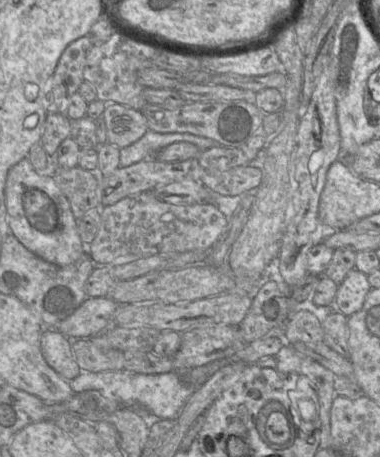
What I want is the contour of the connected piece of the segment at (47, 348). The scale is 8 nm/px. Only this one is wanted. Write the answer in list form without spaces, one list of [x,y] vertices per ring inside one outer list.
[[[55,328],[42,332],[40,346],[47,364],[66,381],[71,381],[80,374],[81,369],[74,358],[72,345]]]

